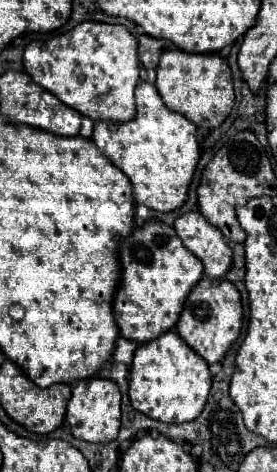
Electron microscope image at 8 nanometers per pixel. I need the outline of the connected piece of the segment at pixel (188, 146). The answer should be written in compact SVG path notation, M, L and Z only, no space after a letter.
M139 83L135 99L137 117L129 123L95 123L93 141L99 151L131 179L139 205L169 213L187 201L189 185L199 163L197 127L183 115L169 111L153 83Z

